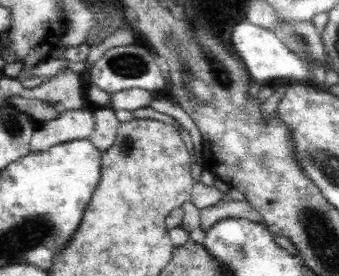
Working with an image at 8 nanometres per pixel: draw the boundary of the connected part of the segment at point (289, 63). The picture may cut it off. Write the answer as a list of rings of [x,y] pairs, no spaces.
[[[241,20],[233,32],[231,32],[231,47],[235,54],[246,65],[246,71],[249,73],[251,83],[263,84],[265,81],[283,78],[294,78],[303,82],[315,83],[313,72],[303,63],[301,59],[295,57],[278,39],[277,36],[265,28],[250,24],[248,20]]]

